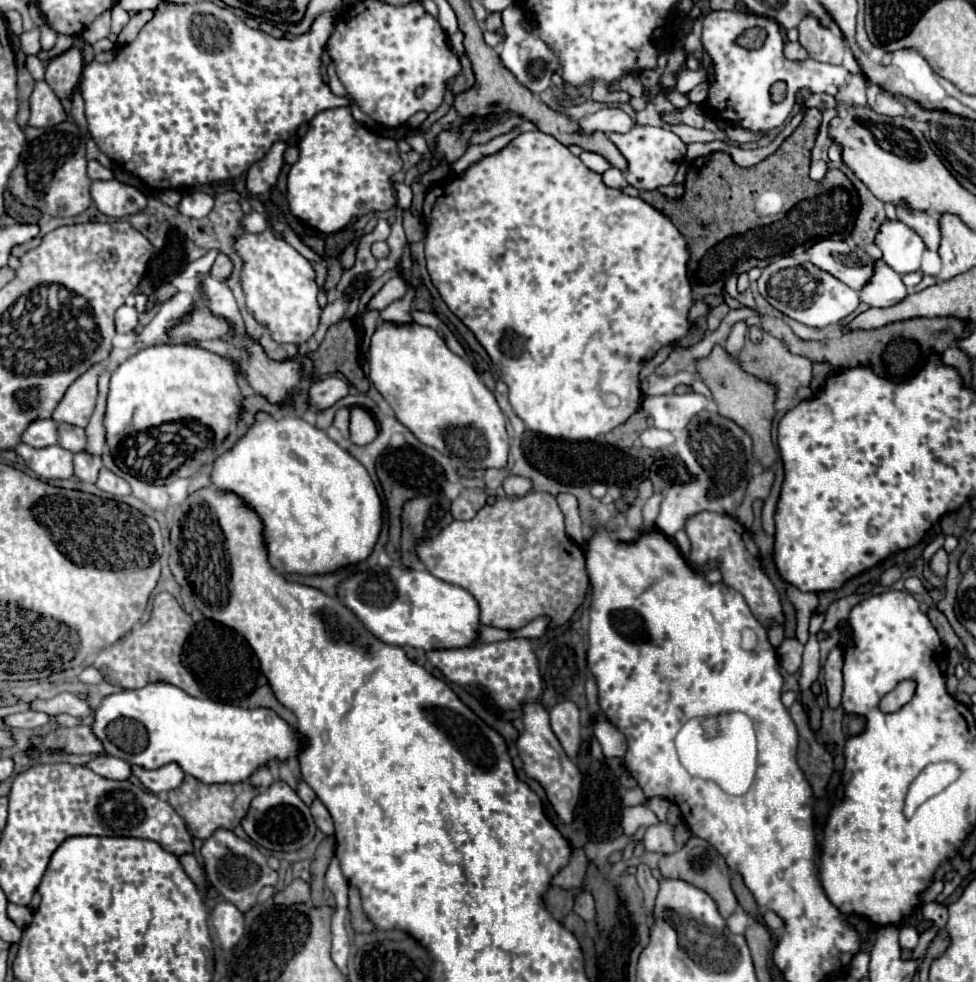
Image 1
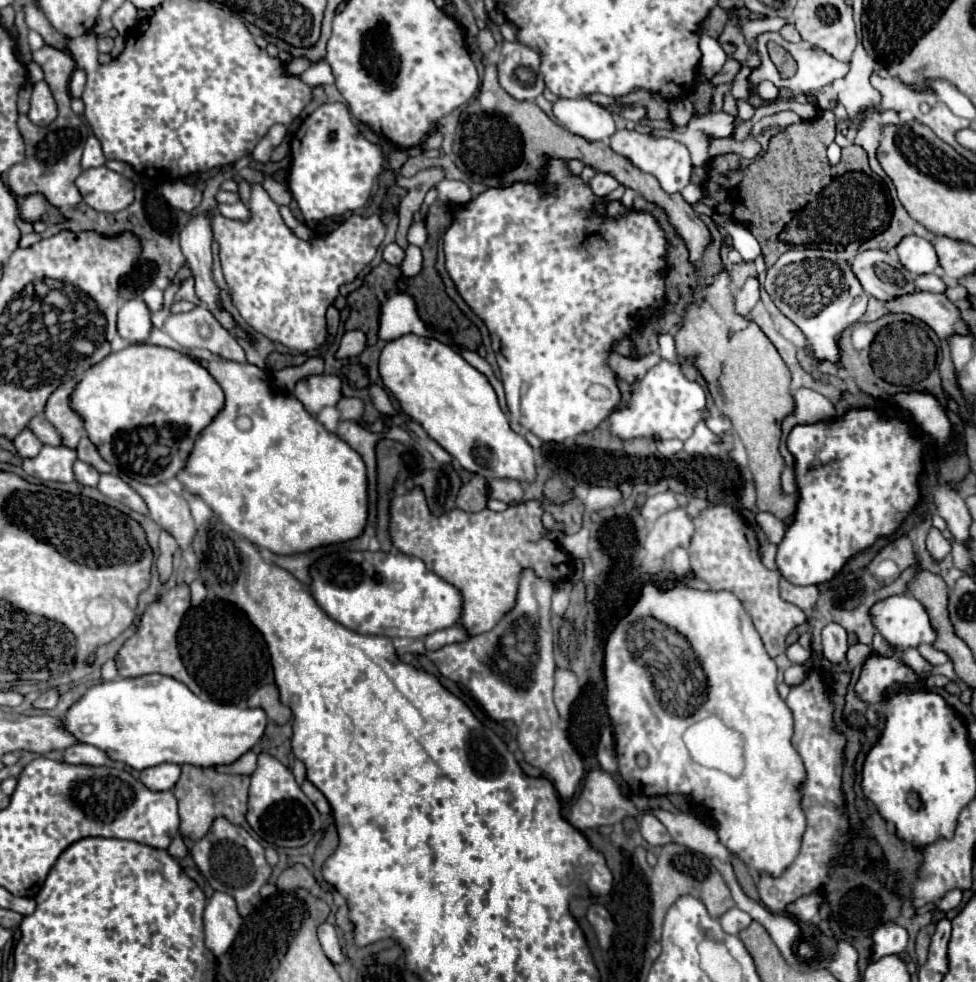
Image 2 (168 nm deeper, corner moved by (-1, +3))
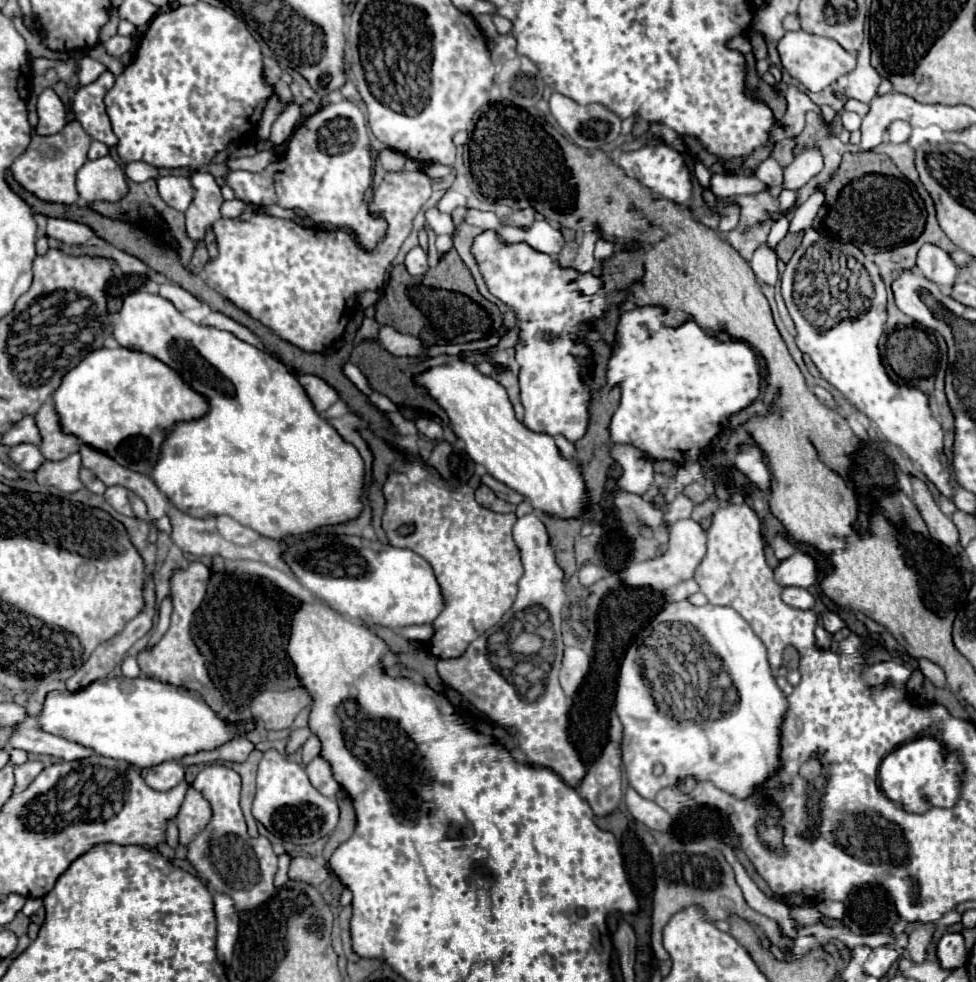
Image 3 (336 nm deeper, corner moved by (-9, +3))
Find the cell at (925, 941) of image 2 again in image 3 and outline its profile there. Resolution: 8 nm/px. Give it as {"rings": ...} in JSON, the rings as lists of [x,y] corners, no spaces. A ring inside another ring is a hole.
{"rings":[[[926,924],[920,926],[912,926],[910,928],[910,936],[908,936],[908,952],[912,962],[922,964],[926,962],[926,950],[932,942],[932,928]]]}

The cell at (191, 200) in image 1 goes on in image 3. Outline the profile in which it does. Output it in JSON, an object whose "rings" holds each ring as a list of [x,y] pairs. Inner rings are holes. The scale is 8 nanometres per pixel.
{"rings":[[[164,176],[164,178],[158,178],[158,192],[166,204],[184,212],[192,204],[196,190],[188,178]]]}

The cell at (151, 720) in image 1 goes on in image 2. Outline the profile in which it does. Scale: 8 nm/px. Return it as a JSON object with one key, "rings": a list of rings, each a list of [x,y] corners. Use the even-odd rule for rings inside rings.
{"rings":[[[148,674],[100,682],[84,692],[62,716],[62,726],[78,740],[100,748],[110,760],[124,762],[134,770],[164,762],[218,766],[238,760],[264,734],[266,714],[260,708],[238,708],[198,698],[186,684]]]}

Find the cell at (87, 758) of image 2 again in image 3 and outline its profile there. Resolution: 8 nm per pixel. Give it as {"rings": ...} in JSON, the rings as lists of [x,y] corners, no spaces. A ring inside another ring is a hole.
{"rings":[[[22,726],[18,732],[12,734],[10,738],[10,746],[14,748],[22,748],[26,752],[32,754],[50,754],[50,756],[60,756],[62,760],[82,760],[94,754],[92,748],[74,744],[62,736],[54,736],[48,734],[40,728],[28,728]]]}

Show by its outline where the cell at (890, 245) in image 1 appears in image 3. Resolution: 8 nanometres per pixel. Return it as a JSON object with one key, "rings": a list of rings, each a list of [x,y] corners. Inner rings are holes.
{"rings":[[[924,244],[918,250],[916,264],[928,280],[936,282],[942,288],[950,288],[958,276],[958,268],[954,266],[948,252],[944,252],[942,248],[938,248],[934,244]]]}

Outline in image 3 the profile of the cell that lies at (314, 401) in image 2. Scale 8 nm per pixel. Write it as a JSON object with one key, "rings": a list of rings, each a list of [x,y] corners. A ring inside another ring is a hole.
{"rings":[[[302,374],[302,376],[298,376],[298,382],[302,384],[302,388],[306,390],[306,394],[308,394],[308,398],[312,400],[314,408],[316,408],[320,414],[326,412],[326,410],[340,398],[338,392],[336,392],[326,380],[322,380],[322,378],[318,378],[318,376]]]}

